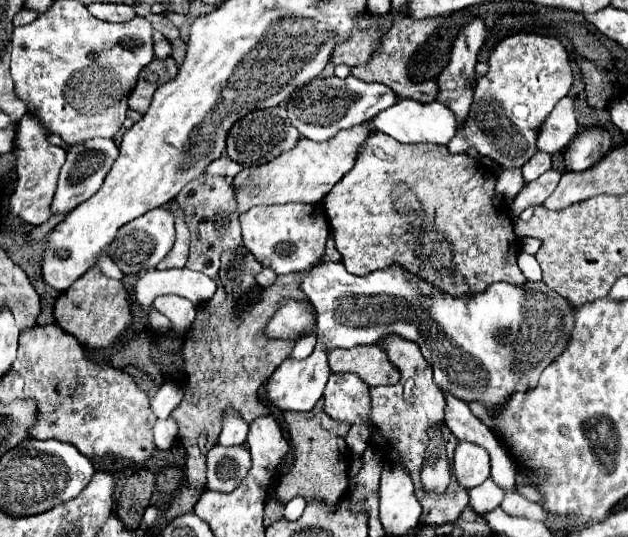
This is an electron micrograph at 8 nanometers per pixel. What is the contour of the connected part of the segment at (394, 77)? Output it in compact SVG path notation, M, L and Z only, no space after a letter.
M441 17L439 19L423 19L423 21L395 19L389 33L385 33L385 43L381 43L381 51L377 51L377 55L373 55L373 59L365 67L355 67L355 69L351 69L351 73L361 81L373 81L373 83L389 85L403 99L415 99L419 103L435 101L437 81L429 80L419 84L411 83L411 79L407 75L407 57L409 57L409 53L413 53L413 47L419 47L421 43L425 43L425 39L429 39L441 27L445 27L445 19L441 19Z

